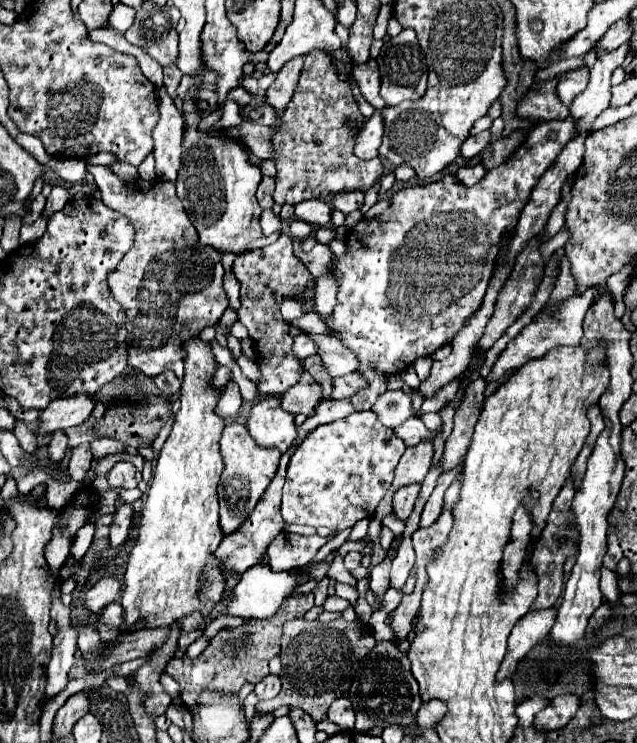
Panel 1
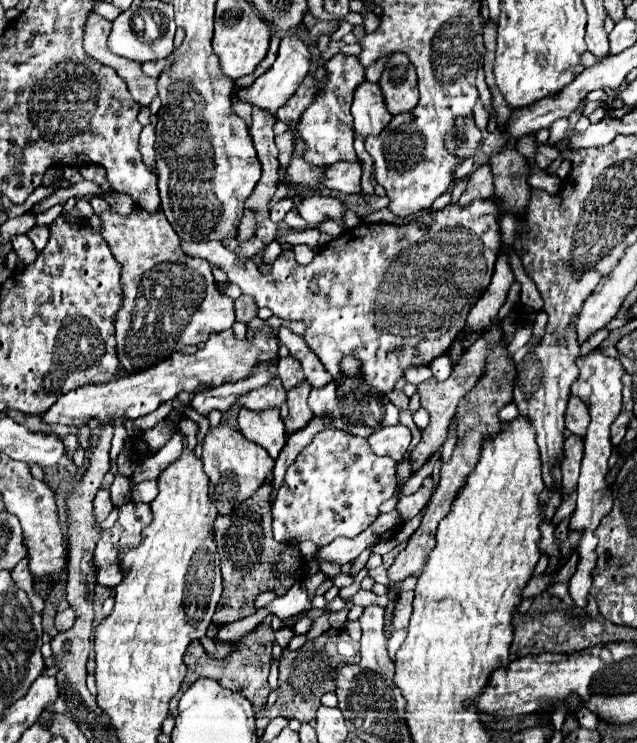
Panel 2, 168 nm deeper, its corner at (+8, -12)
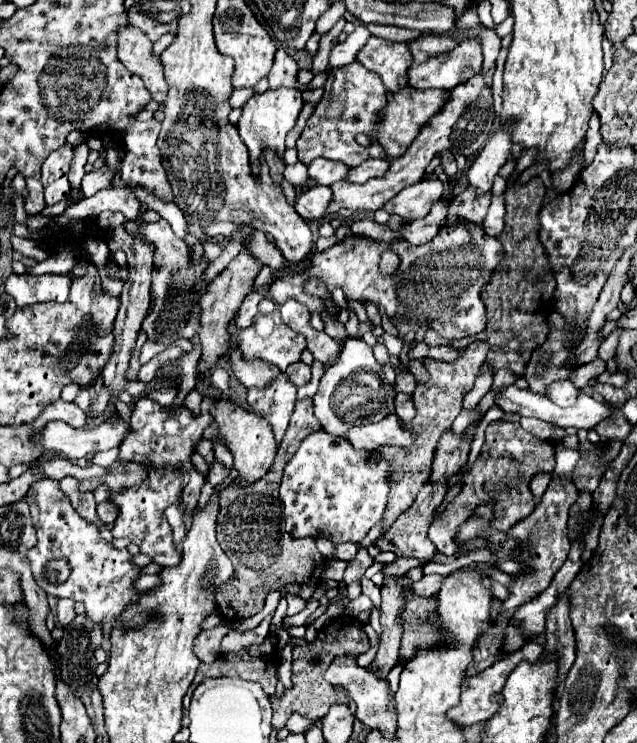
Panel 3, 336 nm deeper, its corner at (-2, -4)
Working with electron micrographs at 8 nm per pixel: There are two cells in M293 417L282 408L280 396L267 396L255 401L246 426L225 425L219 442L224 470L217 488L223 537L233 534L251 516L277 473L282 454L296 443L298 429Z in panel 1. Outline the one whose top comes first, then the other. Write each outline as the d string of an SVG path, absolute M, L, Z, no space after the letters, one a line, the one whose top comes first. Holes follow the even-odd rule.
M280 396L260 397L246 428L260 448L276 449L282 455L297 441L298 429L293 417L282 408Z
M238 423L225 425L219 447L224 463L217 488L220 504L219 525L223 537L226 537L233 534L251 516L277 473L282 455L276 449L260 448L249 435L246 426Z

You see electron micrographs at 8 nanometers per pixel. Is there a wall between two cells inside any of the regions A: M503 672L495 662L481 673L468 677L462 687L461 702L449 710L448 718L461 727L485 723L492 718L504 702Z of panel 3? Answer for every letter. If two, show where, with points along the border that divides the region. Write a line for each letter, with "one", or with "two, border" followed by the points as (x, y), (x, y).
A: one

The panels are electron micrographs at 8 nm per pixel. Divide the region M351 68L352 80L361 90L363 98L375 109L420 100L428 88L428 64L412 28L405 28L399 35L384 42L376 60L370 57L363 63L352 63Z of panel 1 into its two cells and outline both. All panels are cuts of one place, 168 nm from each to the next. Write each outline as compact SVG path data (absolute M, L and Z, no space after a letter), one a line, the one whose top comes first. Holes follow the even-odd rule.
M405 28L399 35L384 42L376 62L381 75L380 95L386 106L420 100L425 95L428 88L428 64L412 28Z
M370 57L363 63L352 63L351 68L352 80L361 90L363 98L375 109L386 108L386 102L380 95L381 75L376 60Z

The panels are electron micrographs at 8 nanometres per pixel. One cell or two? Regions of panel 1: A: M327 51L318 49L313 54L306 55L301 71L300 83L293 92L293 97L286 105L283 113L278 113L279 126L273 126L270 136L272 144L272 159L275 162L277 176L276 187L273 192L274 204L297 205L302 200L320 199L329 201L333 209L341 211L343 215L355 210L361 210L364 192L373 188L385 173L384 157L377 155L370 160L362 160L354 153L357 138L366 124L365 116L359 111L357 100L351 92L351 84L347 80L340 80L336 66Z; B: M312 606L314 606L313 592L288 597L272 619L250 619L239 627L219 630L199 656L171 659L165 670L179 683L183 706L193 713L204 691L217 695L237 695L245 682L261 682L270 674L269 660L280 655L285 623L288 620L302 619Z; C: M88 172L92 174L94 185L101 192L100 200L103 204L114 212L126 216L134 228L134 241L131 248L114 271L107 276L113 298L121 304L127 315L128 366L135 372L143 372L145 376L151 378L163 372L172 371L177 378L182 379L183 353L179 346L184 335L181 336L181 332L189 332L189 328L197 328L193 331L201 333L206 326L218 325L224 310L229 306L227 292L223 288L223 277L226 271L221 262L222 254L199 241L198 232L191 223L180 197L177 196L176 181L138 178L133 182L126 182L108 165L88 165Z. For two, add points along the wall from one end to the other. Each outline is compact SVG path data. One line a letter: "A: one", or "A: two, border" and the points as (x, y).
A: two, border (363, 192), (361, 190), (342, 191), (328, 200)
B: one
C: one

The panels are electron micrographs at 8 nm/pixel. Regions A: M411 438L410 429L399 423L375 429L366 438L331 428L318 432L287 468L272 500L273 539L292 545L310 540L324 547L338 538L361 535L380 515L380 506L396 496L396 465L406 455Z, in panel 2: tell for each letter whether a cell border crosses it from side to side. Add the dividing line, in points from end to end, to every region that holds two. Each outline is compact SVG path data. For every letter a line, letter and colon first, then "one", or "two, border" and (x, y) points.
A: two, border (366, 438), (365, 444), (374, 454), (387, 456), (397, 463)

